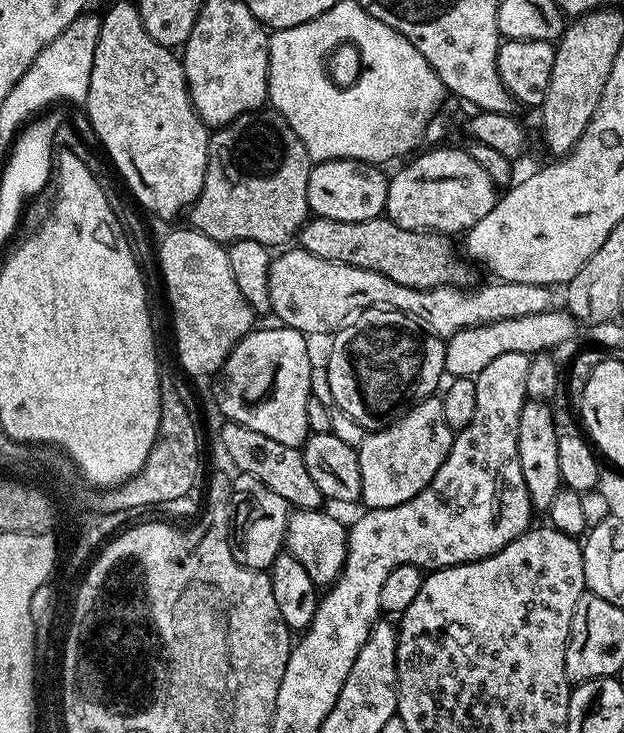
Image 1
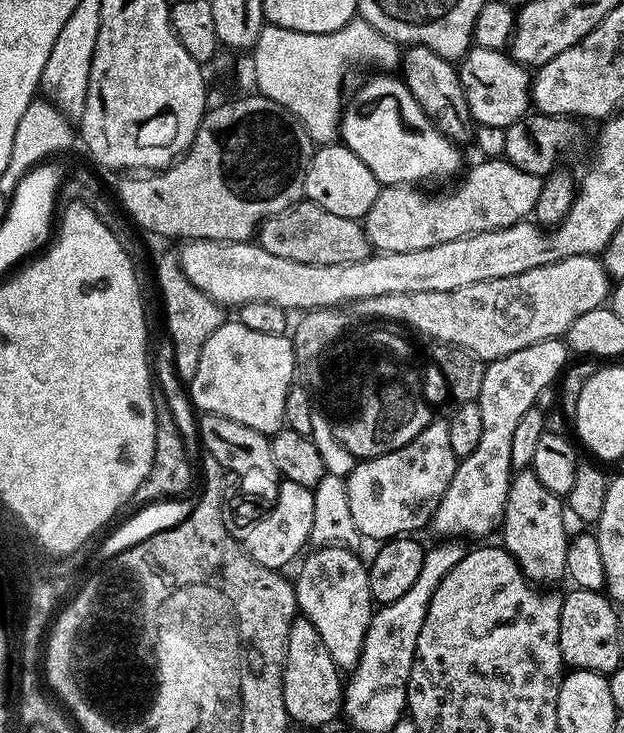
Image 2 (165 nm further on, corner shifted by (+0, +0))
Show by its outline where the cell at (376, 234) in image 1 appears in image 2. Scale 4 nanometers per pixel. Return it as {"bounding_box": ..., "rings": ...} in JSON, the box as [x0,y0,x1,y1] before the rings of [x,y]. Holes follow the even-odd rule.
{"bounding_box":[258,199,370,266],"rings":[[[305,199],[261,222],[258,242],[270,250],[270,254],[278,254],[278,258],[290,258],[290,262],[306,262],[314,266],[349,264],[370,255],[368,235],[364,233],[360,220],[338,218],[338,214],[330,214],[330,210],[322,210],[322,206]]]}

